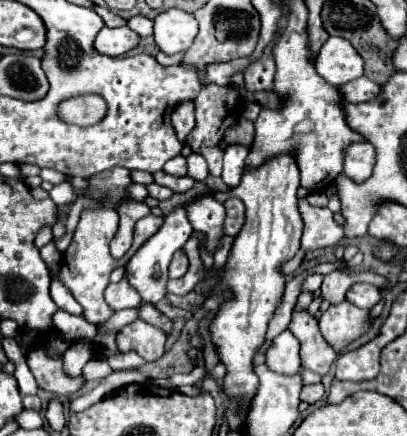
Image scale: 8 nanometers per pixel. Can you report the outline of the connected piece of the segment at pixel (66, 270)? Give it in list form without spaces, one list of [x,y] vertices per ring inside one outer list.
[[[114,168],[114,170],[104,170],[102,174],[96,174],[90,178],[90,188],[86,190],[86,196],[96,200],[96,208],[84,208],[80,214],[80,222],[76,226],[76,234],[68,246],[68,250],[62,254],[60,266],[60,279],[66,288],[70,290],[78,304],[82,306],[82,318],[89,323],[98,326],[107,321],[114,310],[104,299],[104,290],[110,284],[110,272],[114,266],[124,266],[128,262],[126,256],[122,258],[112,258],[110,254],[110,240],[118,232],[118,206],[120,198],[128,196],[128,186],[132,186],[132,178],[128,170]]]

